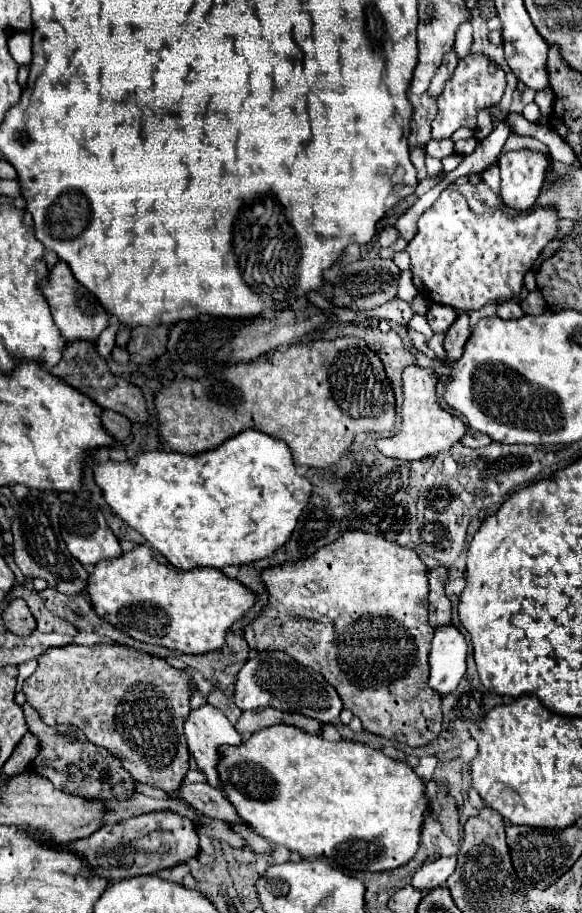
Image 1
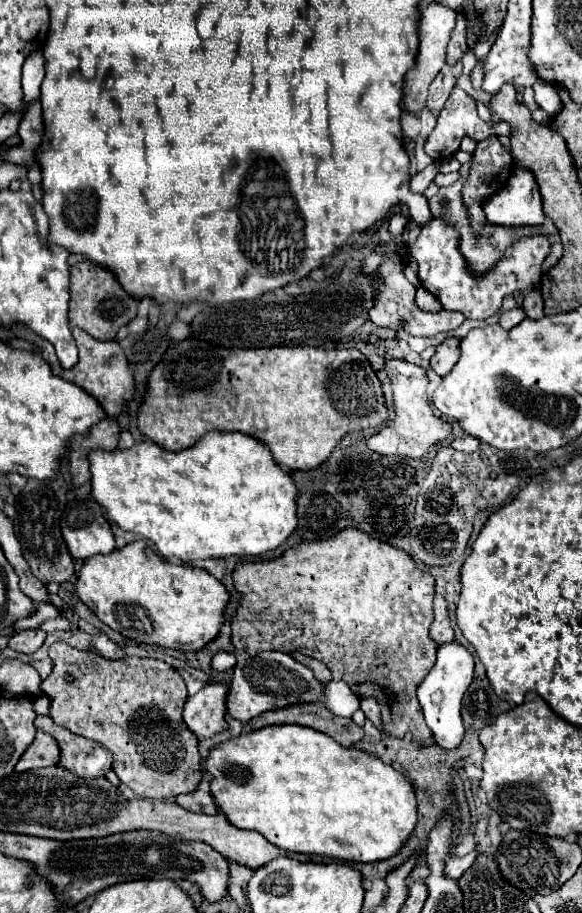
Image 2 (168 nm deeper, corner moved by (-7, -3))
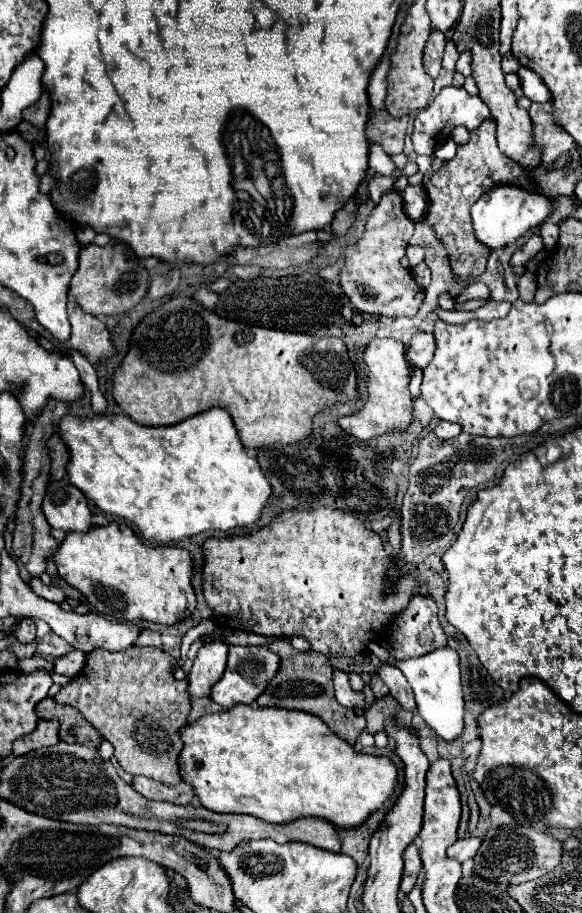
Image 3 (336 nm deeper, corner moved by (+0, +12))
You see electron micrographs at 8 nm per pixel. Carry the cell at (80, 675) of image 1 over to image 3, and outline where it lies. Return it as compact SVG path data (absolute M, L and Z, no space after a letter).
M133 646L123 652L107 652L107 650L93 650L87 654L87 664L83 672L77 676L75 682L63 686L61 692L55 696L57 702L69 704L77 708L89 724L93 724L103 738L107 738L115 748L115 758L119 766L129 774L143 774L151 780L163 782L167 786L179 784L181 776L177 770L177 756L183 748L179 738L179 728L187 724L187 716L191 710L189 696L187 696L187 682L179 682L171 674L171 666L177 660L159 648L141 648Z

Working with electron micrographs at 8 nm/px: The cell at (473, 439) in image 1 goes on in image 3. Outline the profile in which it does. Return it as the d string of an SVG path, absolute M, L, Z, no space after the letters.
M439 422L433 432L435 432L435 436L439 436L439 438L453 438L453 436L461 434L459 424L451 424L451 422Z

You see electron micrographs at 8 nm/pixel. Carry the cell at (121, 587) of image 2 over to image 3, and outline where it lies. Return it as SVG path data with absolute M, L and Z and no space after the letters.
M125 522L93 526L91 532L69 532L55 556L59 576L85 594L89 604L113 620L149 620L175 624L195 610L189 552L177 546L145 546Z

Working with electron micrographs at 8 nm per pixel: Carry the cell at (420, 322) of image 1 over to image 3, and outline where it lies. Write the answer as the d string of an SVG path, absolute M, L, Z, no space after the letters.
M415 368L415 370L413 370L413 372L411 373L411 380L409 383L409 390L411 392L413 401L415 401L415 399L420 396L420 385L422 382L422 378L422 370L419 368Z

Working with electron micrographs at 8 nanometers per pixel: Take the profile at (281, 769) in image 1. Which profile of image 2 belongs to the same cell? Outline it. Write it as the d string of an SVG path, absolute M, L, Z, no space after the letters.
M270 725L232 737L210 751L206 769L214 775L210 783L214 801L228 821L258 831L284 851L318 859L378 863L398 855L418 823L414 785L400 771L372 753L342 747L328 735L302 725Z

